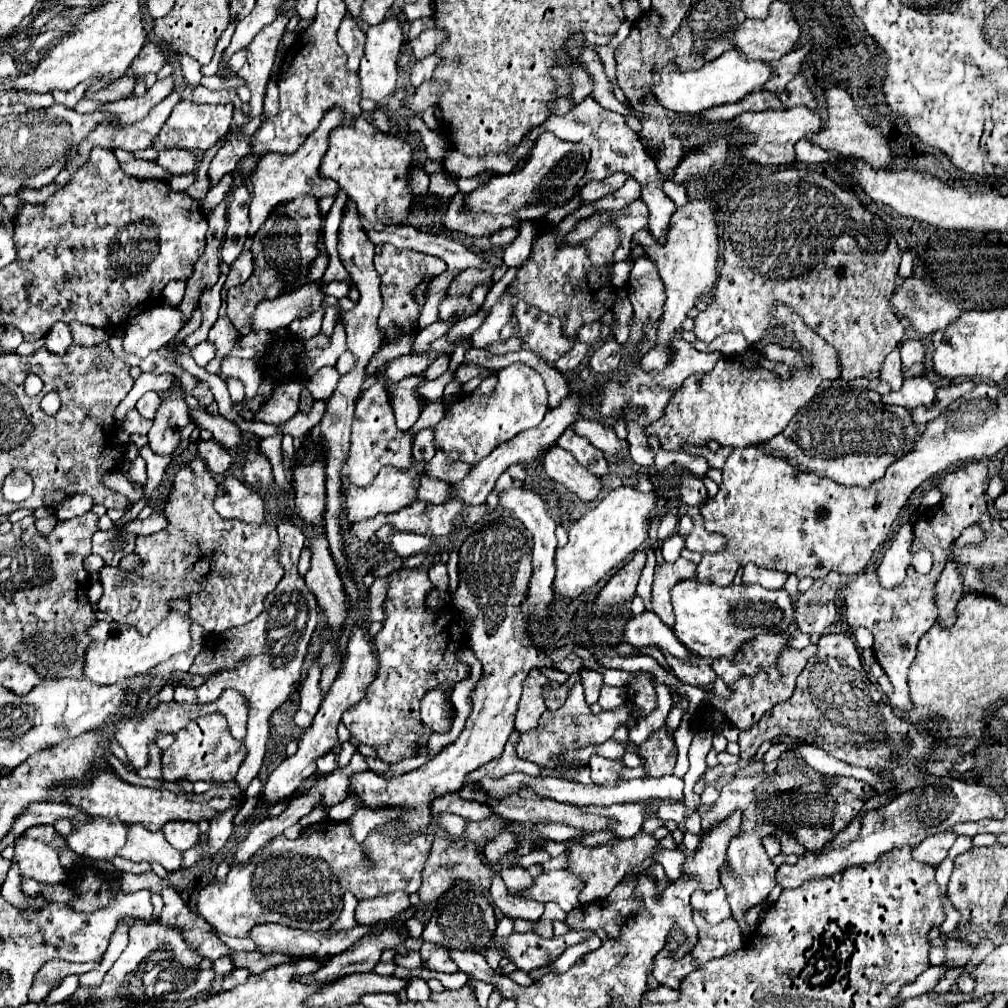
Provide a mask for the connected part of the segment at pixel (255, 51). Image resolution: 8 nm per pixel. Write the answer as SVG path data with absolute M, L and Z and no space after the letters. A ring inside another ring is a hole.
M285 12L279 14L269 26L261 28L261 32L247 46L247 62L237 72L237 76L241 76L251 90L251 100L249 100L251 114L249 116L261 116L263 114L265 86L267 86L271 68L275 62L277 42L281 38L281 34L285 32L287 22L289 22L289 16Z

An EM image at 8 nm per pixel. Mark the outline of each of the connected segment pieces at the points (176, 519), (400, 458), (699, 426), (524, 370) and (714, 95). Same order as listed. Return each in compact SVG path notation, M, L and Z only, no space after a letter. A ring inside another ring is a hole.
M195 458L175 474L175 500L167 508L167 528L137 538L135 554L141 556L143 566L133 574L123 574L113 566L101 568L99 581L105 588L97 602L101 612L119 624L131 624L143 636L169 616L171 600L177 598L189 602L189 618L207 634L243 626L261 614L263 598L285 574L281 564L277 564L279 534L273 524L265 524L265 534L261 534L257 526L245 528L239 520L221 518L213 508L217 484L201 458Z
M373 384L371 388L363 390L355 404L351 450L349 450L347 464L343 466L343 474L345 474L347 482L355 484L355 486L365 486L375 480L377 472L383 466L407 468L413 458L411 440L413 440L413 436L409 432L401 432L395 426L395 416L393 416L393 408L389 406L389 394L385 392L385 386Z
M779 306L775 314L777 314L775 322L789 328L797 336L797 340L805 348L809 348L809 354L805 356L805 362L813 368L811 372L799 372L795 368L789 368L785 364L775 364L775 362L769 362L765 358L757 358L755 364L761 366L761 368L753 368L755 364L749 358L751 350L745 352L745 354L739 354L739 356L723 356L709 374L699 374L699 376L687 378L683 388L665 406L663 416L657 422L651 422L651 424L645 426L645 434L647 436L657 436L663 450L685 452L685 446L707 446L711 440L719 442L721 446L749 448L749 446L757 446L757 444L763 444L763 442L771 440L773 436L777 436L777 432L783 432L785 424L789 424L789 420L799 412L799 408L803 408L817 394L817 388L823 380L839 378L839 364L837 364L835 348L831 344L827 344L821 336L817 336L813 330L809 330L803 324L801 316L797 316L795 312L791 312L785 306ZM735 360L737 362L747 362L747 368L735 368Z
M517 364L499 370L493 378L485 378L477 390L459 398L453 404L451 416L441 420L435 430L435 446L449 458L467 464L479 464L499 444L511 440L515 434L537 426L547 412L547 390L537 370L527 364Z
M729 50L729 52L723 52L717 60L701 66L699 70L677 72L673 66L665 66L661 72L661 82L657 86L653 86L653 94L667 110L675 110L679 114L683 114L683 112L695 114L695 112L707 110L711 106L717 106L717 104L743 100L751 92L761 90L767 84L769 76L773 76L773 68L767 62L745 60L745 56L741 56L741 52Z

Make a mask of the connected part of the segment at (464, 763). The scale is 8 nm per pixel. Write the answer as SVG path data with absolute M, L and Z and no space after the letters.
M495 512L485 516L459 548L459 588L455 592L455 606L467 616L475 618L469 636L469 648L483 664L483 676L471 694L473 712L467 718L465 730L453 744L445 746L419 770L391 780L383 780L371 770L351 778L349 792L361 796L365 806L405 806L407 810L415 812L405 814L399 828L427 828L431 822L429 802L435 796L455 792L465 782L467 772L501 756L507 738L515 730L513 720L521 697L521 684L531 668L547 664L547 654L531 644L527 620L521 612L521 600L527 594L527 582L531 578L531 552L533 536L521 524L521 520L507 516L503 518L503 514Z

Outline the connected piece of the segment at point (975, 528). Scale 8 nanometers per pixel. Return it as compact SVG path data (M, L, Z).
M973 524L973 526L969 526L967 530L963 530L963 534L955 540L955 548L965 548L965 546L977 546L977 544L981 544L985 540L985 532L983 532L983 528L979 526L979 524Z

